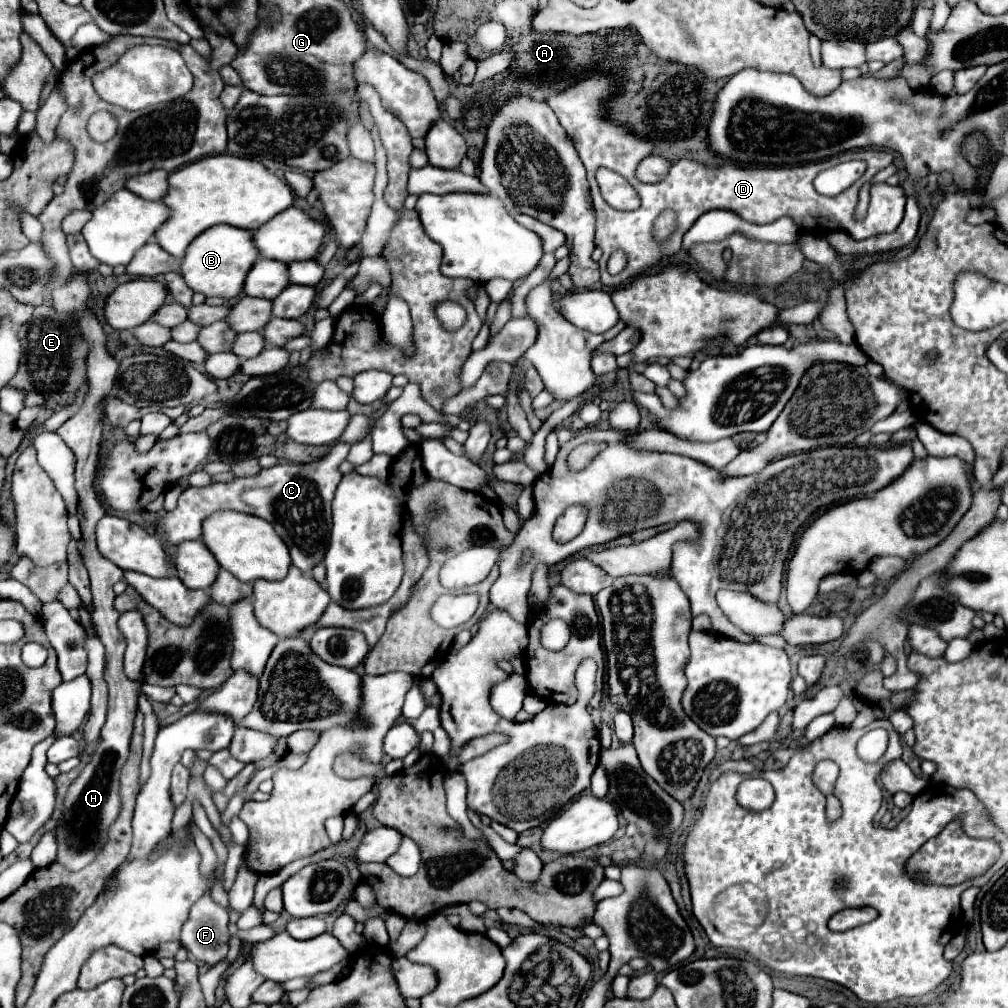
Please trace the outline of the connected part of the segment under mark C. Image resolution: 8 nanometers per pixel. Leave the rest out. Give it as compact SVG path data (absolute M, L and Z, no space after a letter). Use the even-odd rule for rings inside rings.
M340 439L336 445L332 445L328 455L312 463L300 463L300 465L278 463L270 469L262 469L254 477L246 477L246 479L238 477L230 483L214 483L208 487L188 487L178 497L176 509L168 511L166 517L158 521L156 533L160 537L166 537L170 547L176 547L186 539L200 539L202 535L200 525L210 513L220 509L244 511L270 521L276 533L288 545L292 565L296 565L302 573L310 573L316 565L322 563L330 543L332 497L334 497L336 485L342 479L342 473L338 471L338 467L346 459L350 447L352 447L350 443Z

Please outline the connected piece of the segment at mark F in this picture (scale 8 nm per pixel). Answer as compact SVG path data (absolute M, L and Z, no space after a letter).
M204 895L190 911L188 921L182 927L180 943L202 963L216 965L228 953L228 913L214 903L210 895Z

